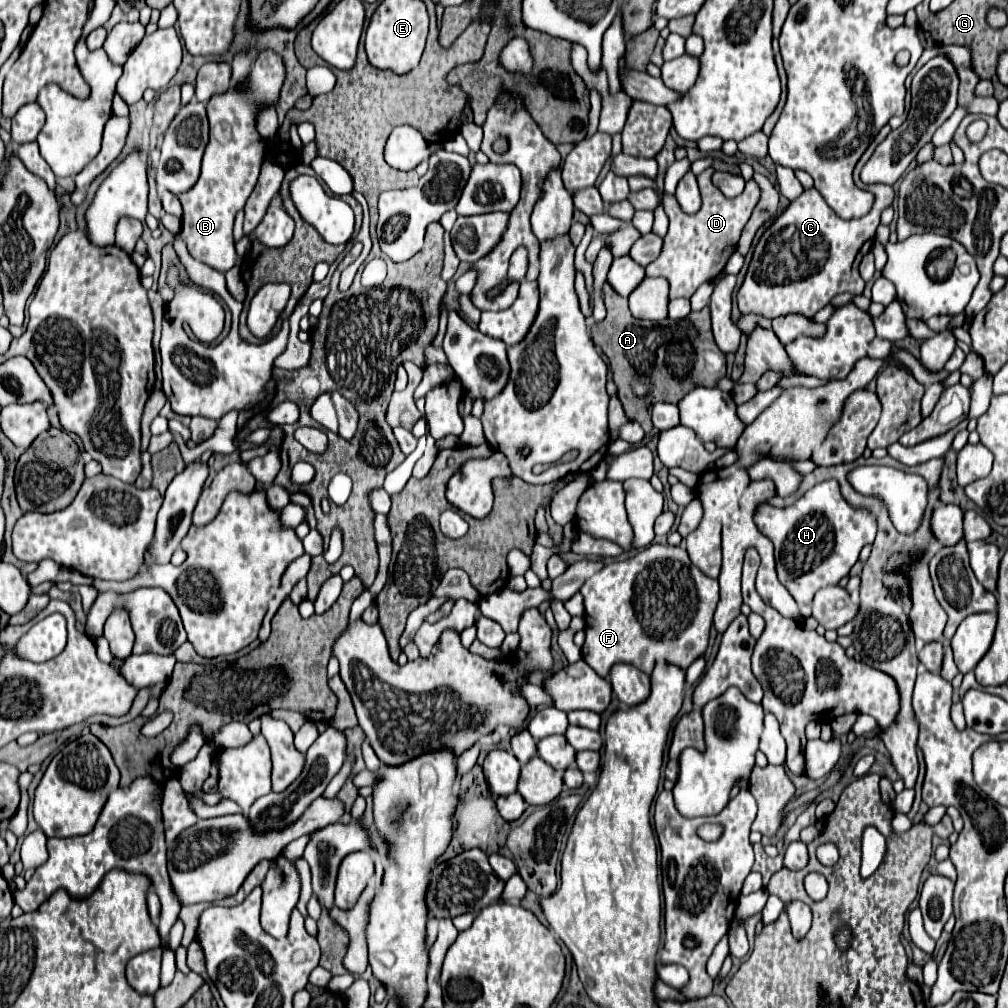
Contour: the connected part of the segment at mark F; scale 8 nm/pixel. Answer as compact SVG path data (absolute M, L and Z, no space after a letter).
M649 545L635 557L605 565L599 573L589 577L579 589L585 603L585 643L583 659L599 677L607 677L617 661L631 663L643 673L651 675L655 659L667 659L683 669L693 659L705 653L709 641L709 629L713 613L719 601L719 585L715 579L703 575L691 561L683 547L671 545Z

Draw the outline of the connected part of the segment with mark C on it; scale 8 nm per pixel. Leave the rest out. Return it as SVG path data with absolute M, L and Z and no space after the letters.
M873 185L871 191L875 197L873 209L865 217L849 221L841 219L815 187L805 189L799 199L791 201L789 207L767 225L753 247L747 275L737 291L739 311L763 311L769 319L791 313L813 317L839 293L861 295L865 281L861 279L855 261L861 259L863 245L865 253L871 249L879 215L895 197L893 187Z

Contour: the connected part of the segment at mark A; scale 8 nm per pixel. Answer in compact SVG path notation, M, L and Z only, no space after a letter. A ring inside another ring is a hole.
M605 283L603 287L603 297L607 317L601 323L591 325L591 337L593 343L603 349L611 363L613 381L619 389L617 395L623 403L625 417L629 421L637 421L649 435L653 431L651 407L657 401L679 403L679 399L683 399L683 395L687 395L697 385L715 387L717 383L717 379L711 379L711 375L707 375L707 371L703 371L703 365L697 361L699 343L701 347L705 343L705 335L699 335L699 327L707 327L707 315L699 315L699 319L695 319L695 313L691 313L687 317L687 327L655 327L655 323L651 321L635 319L627 307L627 299L617 295L613 287L609 287L609 283ZM635 377L647 379L653 385L653 391L647 399L635 399L635 395L631 395L629 383Z

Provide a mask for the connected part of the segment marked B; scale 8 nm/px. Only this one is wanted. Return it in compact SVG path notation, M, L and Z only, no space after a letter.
M263 51L257 57L243 89L229 89L227 95L215 95L215 99L207 103L211 137L205 147L197 183L179 195L183 205L183 225L175 239L183 239L195 259L223 273L241 263L241 257L233 245L233 221L257 183L265 155L265 141L255 129L255 113L259 107L273 105L277 101L283 77L283 59L273 51Z

